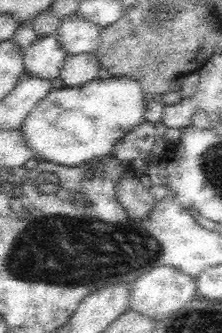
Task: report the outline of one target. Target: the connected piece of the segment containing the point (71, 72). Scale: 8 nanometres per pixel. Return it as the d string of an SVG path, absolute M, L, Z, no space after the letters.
M95 53L69 55L63 63L59 78L63 79L65 86L76 88L97 79L99 69Z

